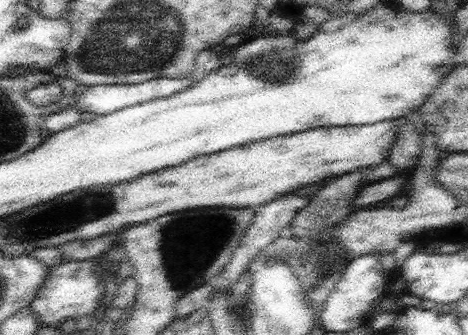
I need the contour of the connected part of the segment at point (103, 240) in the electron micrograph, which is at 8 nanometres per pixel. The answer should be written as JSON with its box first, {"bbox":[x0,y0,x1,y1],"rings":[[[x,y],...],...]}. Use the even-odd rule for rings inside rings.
{"bbox":[60,233,122,260],"rings":[[[106,233],[91,239],[78,239],[60,245],[65,260],[86,260],[100,256],[105,250],[110,250],[118,243],[121,244],[122,235],[119,233]]]}

